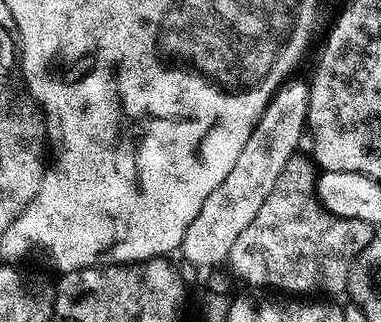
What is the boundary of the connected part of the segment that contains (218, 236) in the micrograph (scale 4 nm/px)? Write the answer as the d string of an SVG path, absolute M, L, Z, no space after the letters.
M288 79L277 91L271 92L259 119L252 126L252 132L248 134L248 140L238 153L238 159L234 161L234 167L226 173L222 185L206 197L202 209L198 209L198 217L190 221L190 229L186 229L186 237L178 248L186 262L203 269L216 269L227 260L234 241L238 241L242 229L254 221L254 213L262 209L262 201L270 197L278 177L297 154L299 147L296 146L299 143L301 146L307 115L308 83L305 80Z

